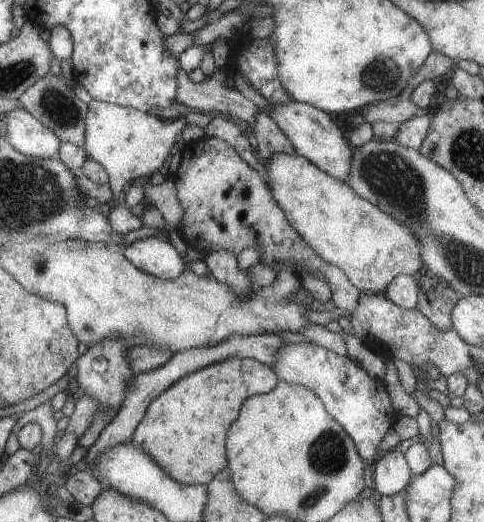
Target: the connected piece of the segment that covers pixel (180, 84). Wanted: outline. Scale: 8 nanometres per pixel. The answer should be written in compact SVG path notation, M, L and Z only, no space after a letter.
M217 37L212 42L213 47L211 47L211 53L213 57L214 69L212 70L212 74L210 75L207 81L203 80L199 83L193 83L193 81L189 80L187 73L179 67L177 69L177 90L175 95L175 101L177 103L181 103L184 105L185 110L197 111L203 113L221 113L221 115L234 115L240 121L245 121L245 123L249 125L253 125L253 119L255 119L255 113L259 113L261 109L259 109L254 102L249 101L241 95L237 90L231 89L231 87L227 87L225 83L223 83L225 73L223 71L225 65L229 62L229 45L227 45L227 40L221 37Z

